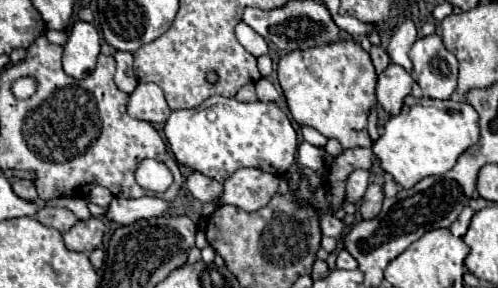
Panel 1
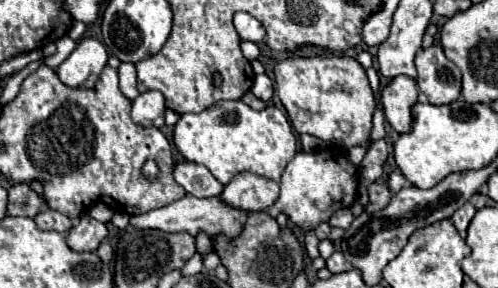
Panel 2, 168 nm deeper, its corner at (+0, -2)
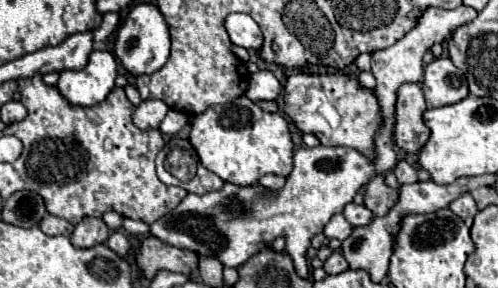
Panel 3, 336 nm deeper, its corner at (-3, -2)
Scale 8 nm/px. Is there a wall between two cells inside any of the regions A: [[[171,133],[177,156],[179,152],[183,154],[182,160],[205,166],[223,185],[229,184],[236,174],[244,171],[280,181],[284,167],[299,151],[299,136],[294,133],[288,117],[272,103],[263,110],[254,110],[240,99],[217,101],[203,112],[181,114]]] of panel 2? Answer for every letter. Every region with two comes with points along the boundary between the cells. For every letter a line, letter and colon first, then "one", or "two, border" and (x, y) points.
A: one

